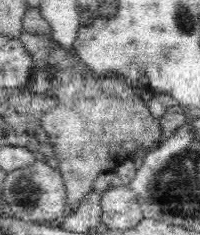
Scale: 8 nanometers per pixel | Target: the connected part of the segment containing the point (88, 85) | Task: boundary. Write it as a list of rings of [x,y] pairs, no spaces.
[[[26,31],[19,35],[18,40],[31,57],[31,73],[27,83],[45,83],[45,95],[59,99],[58,105],[43,115],[41,127],[53,143],[52,151],[55,151],[59,161],[60,174],[66,187],[67,205],[71,211],[77,209],[85,195],[92,191],[91,185],[99,173],[111,172],[111,169],[121,163],[129,163],[129,159],[143,159],[147,153],[155,151],[155,147],[161,147],[161,143],[172,137],[169,135],[169,127],[165,127],[165,119],[161,119],[161,115],[153,111],[153,103],[150,102],[154,94],[143,92],[137,86],[127,85],[118,76],[95,74],[81,61],[73,46],[63,47],[59,42],[53,42],[54,38],[49,32],[36,34]]]

